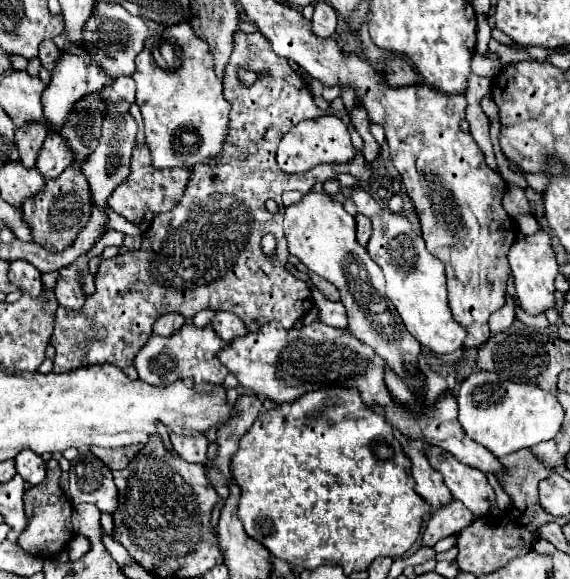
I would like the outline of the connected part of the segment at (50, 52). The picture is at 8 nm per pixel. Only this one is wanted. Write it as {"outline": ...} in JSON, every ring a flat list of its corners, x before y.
{"outline":[[44,40,42,44,40,44,40,54,38,54,38,58,42,60,42,66,46,68,46,70,52,70,54,68,54,64,56,64,56,60,62,56,62,50,54,44,54,40]]}

